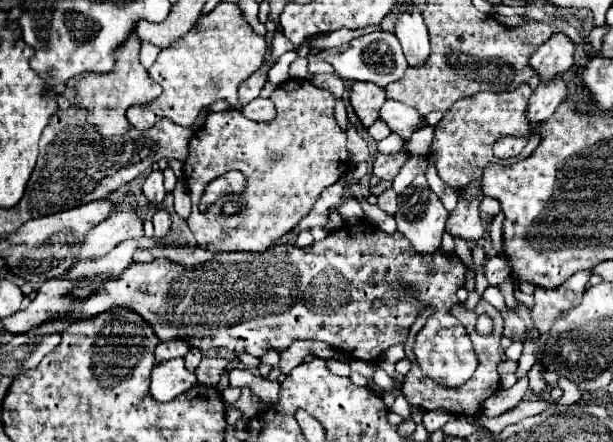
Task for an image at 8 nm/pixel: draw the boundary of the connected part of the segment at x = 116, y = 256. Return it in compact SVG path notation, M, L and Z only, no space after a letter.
M139 238L139 240L125 240L121 244L117 244L117 248L113 248L107 256L103 258L95 258L95 260L85 260L81 264L75 264L73 270L67 274L67 280L83 280L87 276L95 276L95 274L111 274L111 276L119 276L131 262L133 262L133 254L135 250L157 250L159 248L159 240L157 238Z

